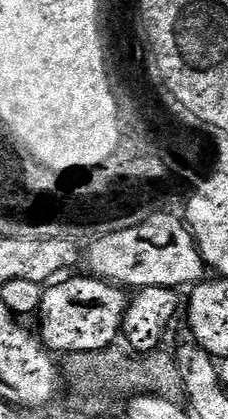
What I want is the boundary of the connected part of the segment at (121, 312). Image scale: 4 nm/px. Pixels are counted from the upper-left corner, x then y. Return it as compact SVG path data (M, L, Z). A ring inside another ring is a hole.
M84 276L64 278L50 284L42 292L39 337L44 346L54 354L97 353L110 348L122 332L129 302L128 294L111 282Z

